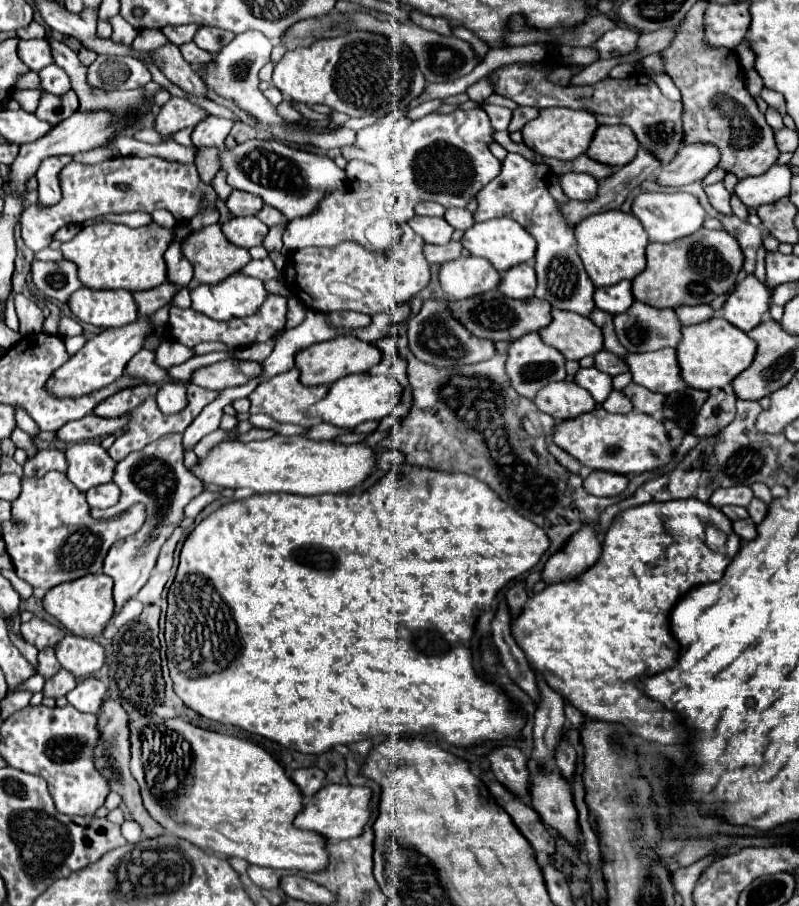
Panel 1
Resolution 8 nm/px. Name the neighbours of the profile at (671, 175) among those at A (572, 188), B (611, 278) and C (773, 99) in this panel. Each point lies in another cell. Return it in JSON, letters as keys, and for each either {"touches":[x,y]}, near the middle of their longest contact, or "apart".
{"A":"apart","B":"apart","C":"apart"}

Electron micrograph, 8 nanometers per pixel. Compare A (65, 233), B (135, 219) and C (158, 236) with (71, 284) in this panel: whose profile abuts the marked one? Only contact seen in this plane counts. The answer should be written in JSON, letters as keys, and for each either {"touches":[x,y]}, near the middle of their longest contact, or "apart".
{"A":"apart","B":"apart","C":{"touches":[76,268]}}

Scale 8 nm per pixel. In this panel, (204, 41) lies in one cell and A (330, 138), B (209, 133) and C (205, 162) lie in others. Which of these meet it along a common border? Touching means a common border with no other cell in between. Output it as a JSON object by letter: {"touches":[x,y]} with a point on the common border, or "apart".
{"A":{"touches":[225,44]},"B":"apart","C":"apart"}

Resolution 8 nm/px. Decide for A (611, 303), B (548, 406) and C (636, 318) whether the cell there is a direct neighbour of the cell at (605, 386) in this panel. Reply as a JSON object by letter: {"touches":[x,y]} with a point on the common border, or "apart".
{"A":"apart","B":{"touches":[586,390]},"C":"apart"}

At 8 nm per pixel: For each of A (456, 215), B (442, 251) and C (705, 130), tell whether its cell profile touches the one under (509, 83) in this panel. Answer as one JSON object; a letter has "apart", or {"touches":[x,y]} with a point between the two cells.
{"A":"apart","B":"apart","C":{"touches":[682,121]}}

